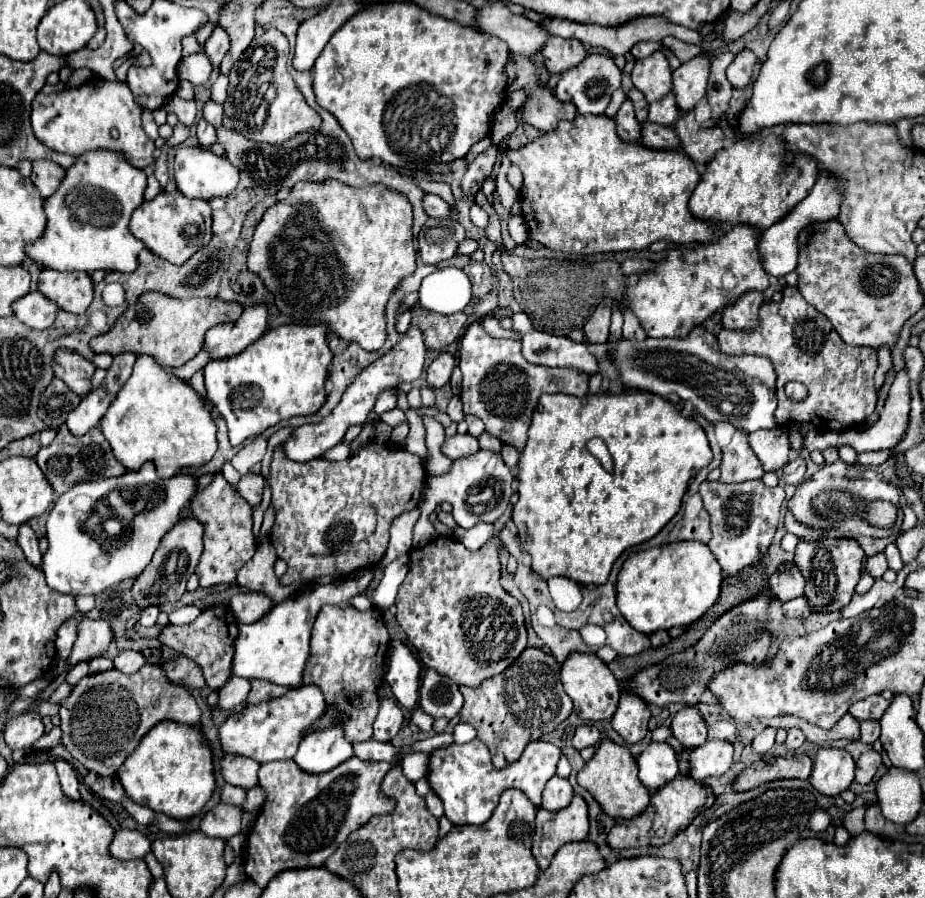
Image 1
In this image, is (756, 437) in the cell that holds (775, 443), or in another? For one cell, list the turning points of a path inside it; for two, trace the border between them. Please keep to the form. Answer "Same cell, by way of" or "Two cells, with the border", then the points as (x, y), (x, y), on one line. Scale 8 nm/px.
Same cell, by way of (763, 449)

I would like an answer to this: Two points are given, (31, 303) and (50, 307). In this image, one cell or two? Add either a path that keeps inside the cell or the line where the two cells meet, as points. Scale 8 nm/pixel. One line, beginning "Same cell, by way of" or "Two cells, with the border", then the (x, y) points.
Same cell, by way of (40, 303)

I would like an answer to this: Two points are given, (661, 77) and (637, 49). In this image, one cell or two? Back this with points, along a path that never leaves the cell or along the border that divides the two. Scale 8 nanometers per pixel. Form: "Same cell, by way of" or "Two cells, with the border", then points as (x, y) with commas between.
Two cells, with the border (635, 60), (648, 57), (650, 54), (653, 54), (656, 50), (660, 49)

